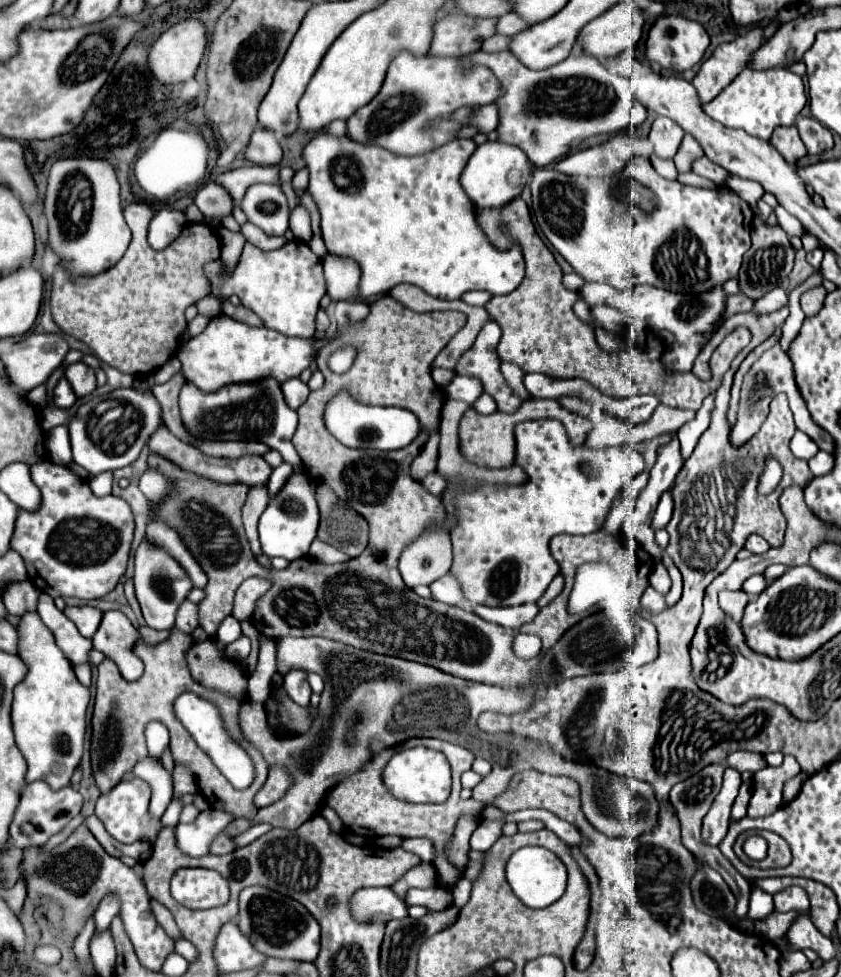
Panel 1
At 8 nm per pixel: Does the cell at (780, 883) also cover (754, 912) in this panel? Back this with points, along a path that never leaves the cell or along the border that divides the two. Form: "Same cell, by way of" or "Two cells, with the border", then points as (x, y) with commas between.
Two cells, with the border (750, 884), (761, 886), (761, 889), (764, 889), (766, 892), (769, 892), (770, 894), (773, 894)

